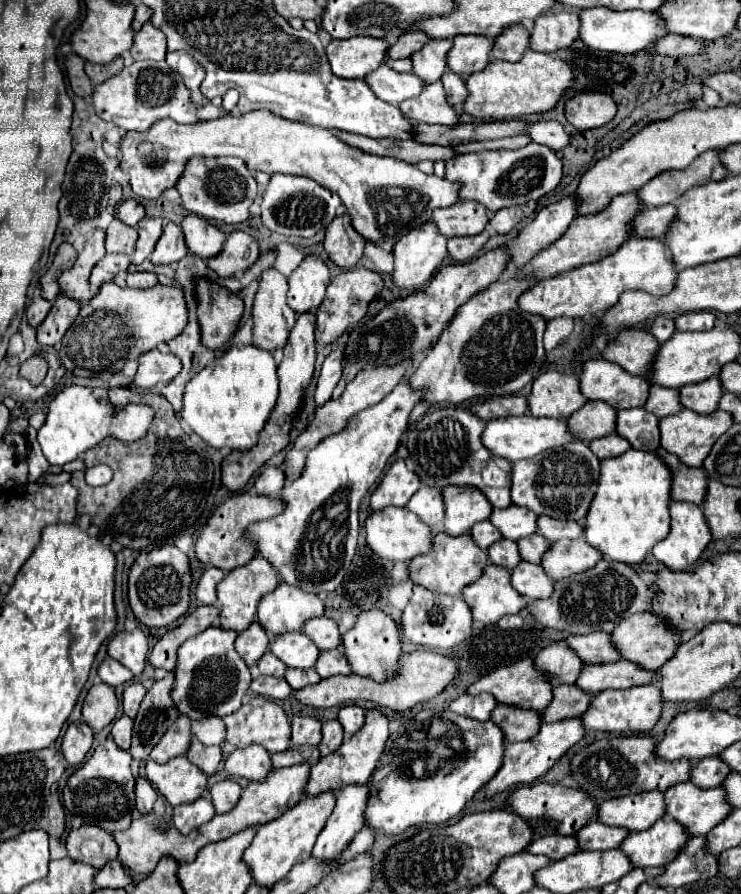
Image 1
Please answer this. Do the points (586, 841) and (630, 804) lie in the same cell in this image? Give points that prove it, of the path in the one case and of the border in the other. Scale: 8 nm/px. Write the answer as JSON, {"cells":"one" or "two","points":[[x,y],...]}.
{"cells":"two","points":[[598,820],[602,821],[603,823],[606,823],[607,825],[612,825],[615,827],[626,827],[630,832]]}

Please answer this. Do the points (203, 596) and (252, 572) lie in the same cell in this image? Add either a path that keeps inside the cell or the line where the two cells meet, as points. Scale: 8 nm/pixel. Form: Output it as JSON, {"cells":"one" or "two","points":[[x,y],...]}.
{"cells":"two","points":[[218,606],[217,587],[220,582],[223,582],[223,579],[225,579],[225,577],[228,575],[228,572]]}

